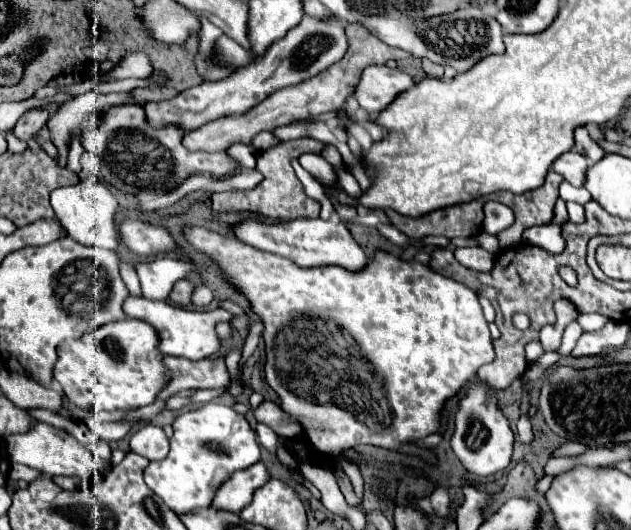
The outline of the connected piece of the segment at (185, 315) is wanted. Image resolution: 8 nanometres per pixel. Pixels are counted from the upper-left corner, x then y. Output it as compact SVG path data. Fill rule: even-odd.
M128 295L128 299L122 305L126 317L136 317L142 321L148 321L158 333L160 333L160 351L164 355L174 357L186 357L186 359L206 359L214 355L220 347L220 339L216 335L214 325L218 321L230 321L234 315L226 309L214 309L214 311L190 311L184 307L176 307L168 301L150 301L146 297L134 297Z

